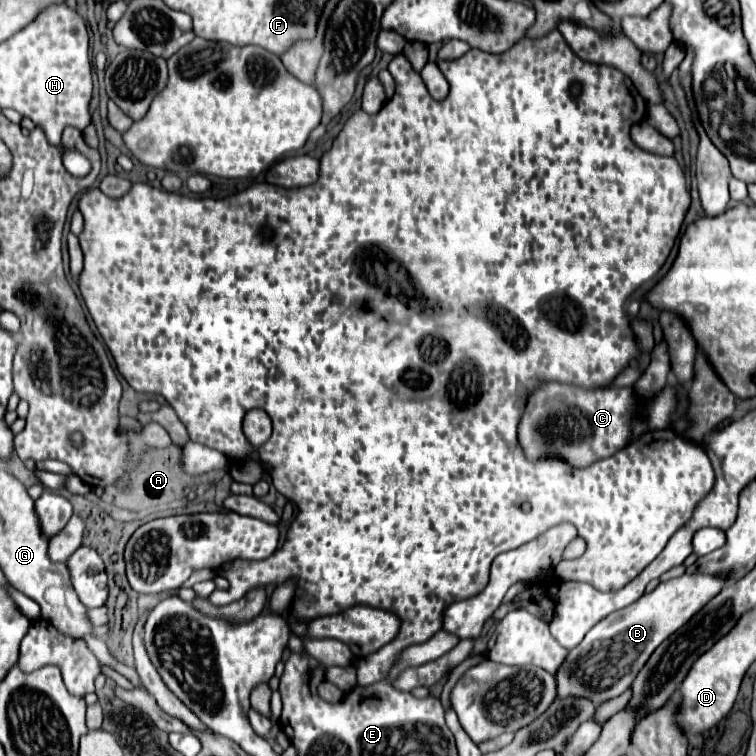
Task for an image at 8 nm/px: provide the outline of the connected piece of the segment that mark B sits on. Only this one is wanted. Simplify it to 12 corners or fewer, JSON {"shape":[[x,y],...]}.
{"shape":[[684,573],[604,617],[558,669],[558,697],[600,705],[718,595]]}

